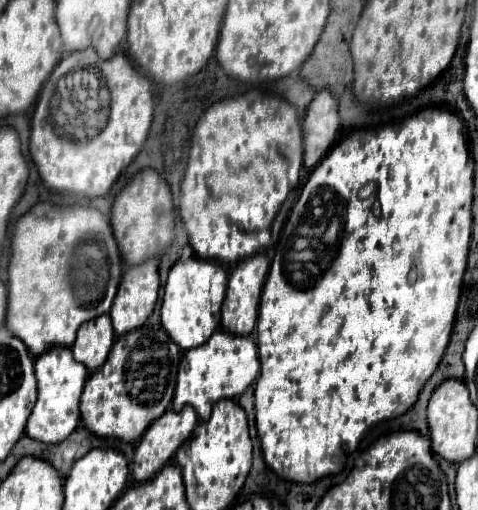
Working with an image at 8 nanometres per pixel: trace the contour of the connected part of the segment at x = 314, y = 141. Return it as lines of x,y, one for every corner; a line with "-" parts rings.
321,89
315,93
311,105
307,107
303,119
303,161
313,169
323,153
339,137
339,117
337,117
337,97
331,89

